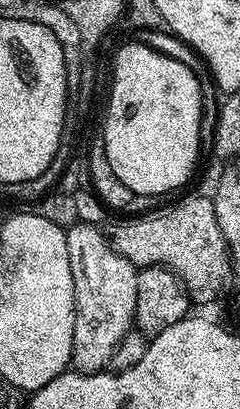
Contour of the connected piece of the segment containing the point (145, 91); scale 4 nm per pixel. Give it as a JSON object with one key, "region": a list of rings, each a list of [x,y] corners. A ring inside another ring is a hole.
{"region":[[[140,44],[135,48],[125,50],[121,61],[117,62],[115,68],[115,89],[113,92],[113,106],[107,112],[107,140],[105,151],[107,161],[111,163],[111,169],[115,174],[122,177],[128,186],[134,186],[133,194],[169,194],[172,190],[177,190],[193,174],[193,165],[197,162],[197,153],[201,150],[201,82],[193,75],[193,70],[185,62],[180,62],[177,58],[172,58],[169,54],[158,54],[154,49],[146,52],[140,49]]]}

